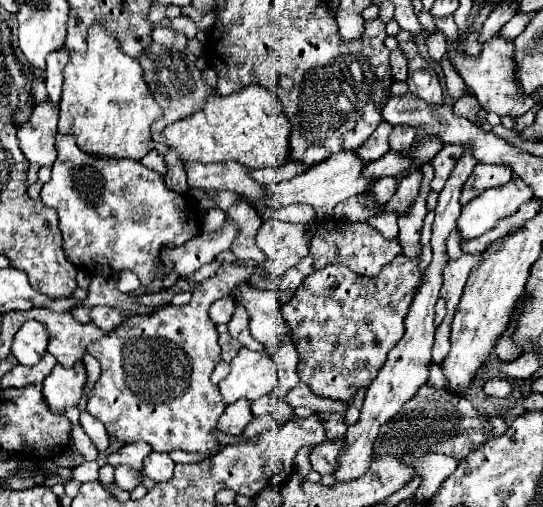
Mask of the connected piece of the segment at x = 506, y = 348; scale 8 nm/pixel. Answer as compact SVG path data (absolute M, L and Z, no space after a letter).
M514 320L510 322L510 328L500 336L500 340L496 342L496 348L494 348L494 352L496 352L496 356L500 358L500 360L504 360L504 362L510 362L510 360L516 360L518 356L520 356L520 348L518 346L514 346L514 342L510 340L510 334L512 334L512 328L514 328Z

